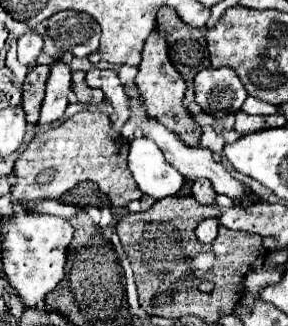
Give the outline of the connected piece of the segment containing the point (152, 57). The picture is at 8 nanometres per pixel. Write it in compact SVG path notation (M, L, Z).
M155 29L149 39L145 41L143 47L143 59L139 63L139 73L137 73L137 89L141 93L141 97L145 99L147 105L147 113L155 119L159 119L167 129L175 131L187 145L197 145L199 135L201 135L201 127L195 123L193 115L183 107L183 93L185 93L185 81L179 75L179 71L175 69L175 65L169 59L169 45L165 35L161 35L159 29Z

